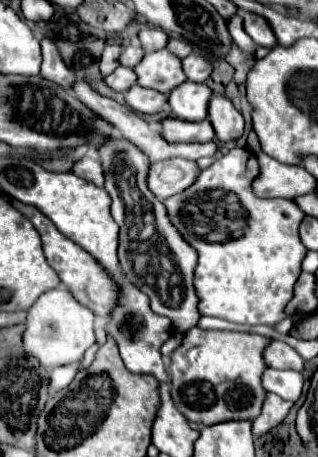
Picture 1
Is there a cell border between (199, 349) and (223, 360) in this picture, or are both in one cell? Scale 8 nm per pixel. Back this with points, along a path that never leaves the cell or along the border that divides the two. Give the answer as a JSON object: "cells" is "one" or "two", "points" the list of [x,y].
{"cells":"one","points":[[211,355]]}

